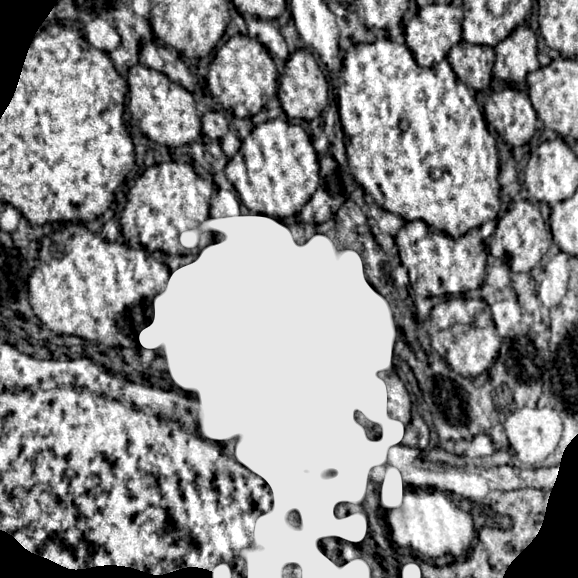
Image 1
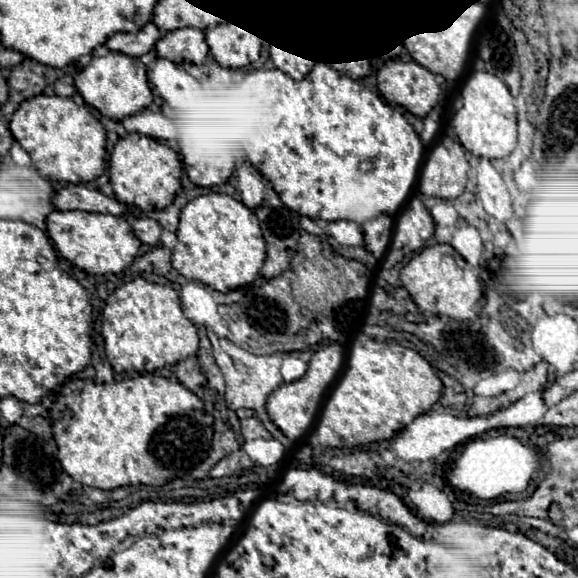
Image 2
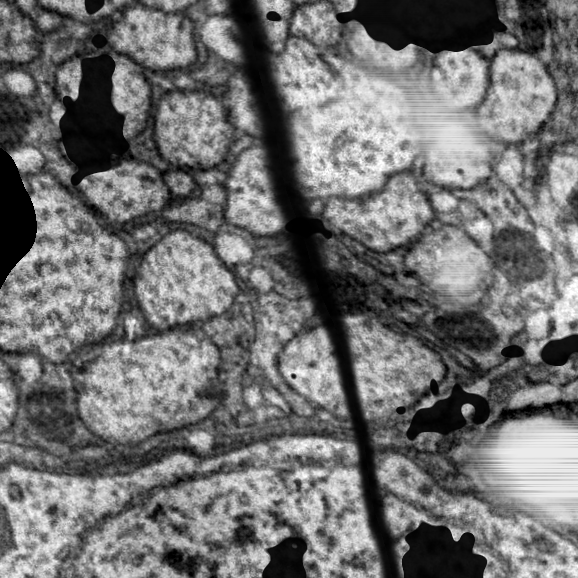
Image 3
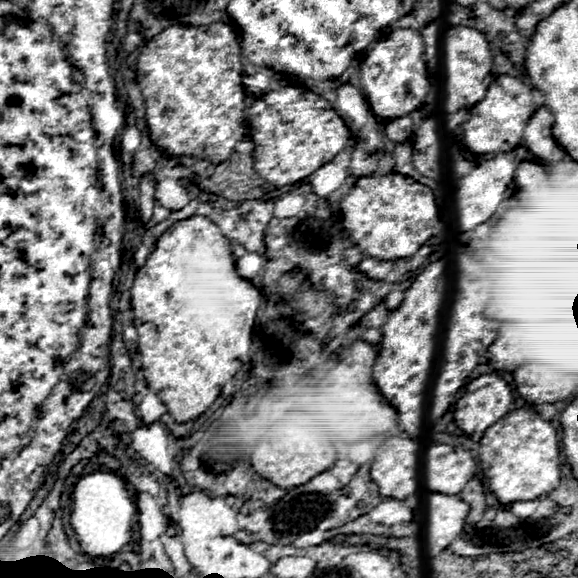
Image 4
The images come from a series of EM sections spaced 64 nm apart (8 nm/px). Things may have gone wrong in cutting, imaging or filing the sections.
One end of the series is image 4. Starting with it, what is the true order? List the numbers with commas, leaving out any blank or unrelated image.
4, 3, 1, 2

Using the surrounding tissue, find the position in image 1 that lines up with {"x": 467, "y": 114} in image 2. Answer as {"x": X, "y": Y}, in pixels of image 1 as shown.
{"x": 571, "y": 207}

